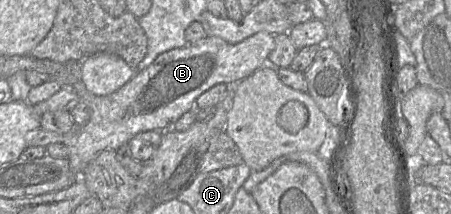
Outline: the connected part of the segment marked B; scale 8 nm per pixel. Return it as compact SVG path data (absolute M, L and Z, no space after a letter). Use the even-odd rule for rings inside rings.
M260 31L240 43L230 44L218 37L207 36L196 44L186 44L160 54L155 61L137 72L119 90L106 96L89 93L82 81L73 85L81 100L91 108L91 117L83 126L74 125L65 134L35 129L25 136L27 147L45 147L62 143L69 149L67 157L70 168L79 179L86 165L100 152L117 151L137 134L146 131L170 130L173 124L186 112L195 107L196 99L217 84L236 85L256 70L262 68L269 54L275 48L275 35Z

